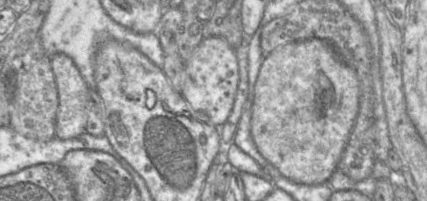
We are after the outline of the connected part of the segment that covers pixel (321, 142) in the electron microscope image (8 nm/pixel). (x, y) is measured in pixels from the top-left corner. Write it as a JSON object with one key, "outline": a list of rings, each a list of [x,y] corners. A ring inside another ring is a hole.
{"outline":[[[317,38],[290,42],[263,60],[255,85],[252,137],[260,154],[285,178],[319,185],[337,168],[358,112],[359,80],[332,45]]]}

